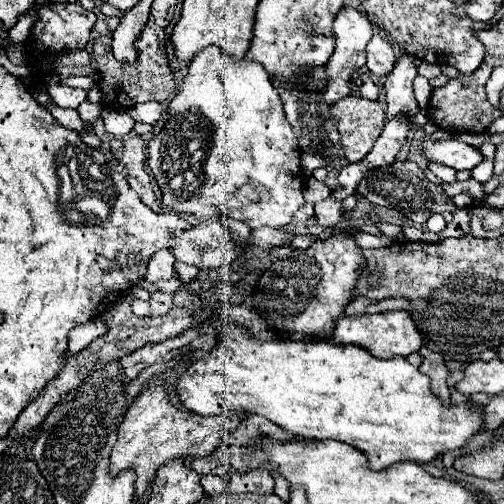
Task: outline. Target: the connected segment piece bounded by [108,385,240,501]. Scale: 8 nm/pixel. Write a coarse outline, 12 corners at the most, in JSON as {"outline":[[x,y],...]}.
{"outline":[[144,389],[118,425],[108,475],[136,473],[134,501],[160,465],[206,457],[240,423],[200,417]]}

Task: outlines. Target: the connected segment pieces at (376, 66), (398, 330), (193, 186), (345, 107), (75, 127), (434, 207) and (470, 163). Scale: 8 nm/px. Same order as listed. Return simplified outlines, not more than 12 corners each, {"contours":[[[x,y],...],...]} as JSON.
{"contours":[[[380,31],[368,43],[366,67],[388,75],[396,63],[392,45]],[[408,311],[336,319],[332,341],[378,359],[422,345]],[[200,51],[148,143],[162,207],[250,229],[304,205],[258,63]],[[350,94],[332,105],[346,159],[368,155],[382,103]],[[53,105],[49,111],[64,127],[80,133],[82,119],[76,109]],[[412,161],[368,171],[358,193],[416,225],[456,205]],[[426,137],[422,151],[428,161],[456,171],[474,169],[484,161],[480,149],[460,139]]]}

